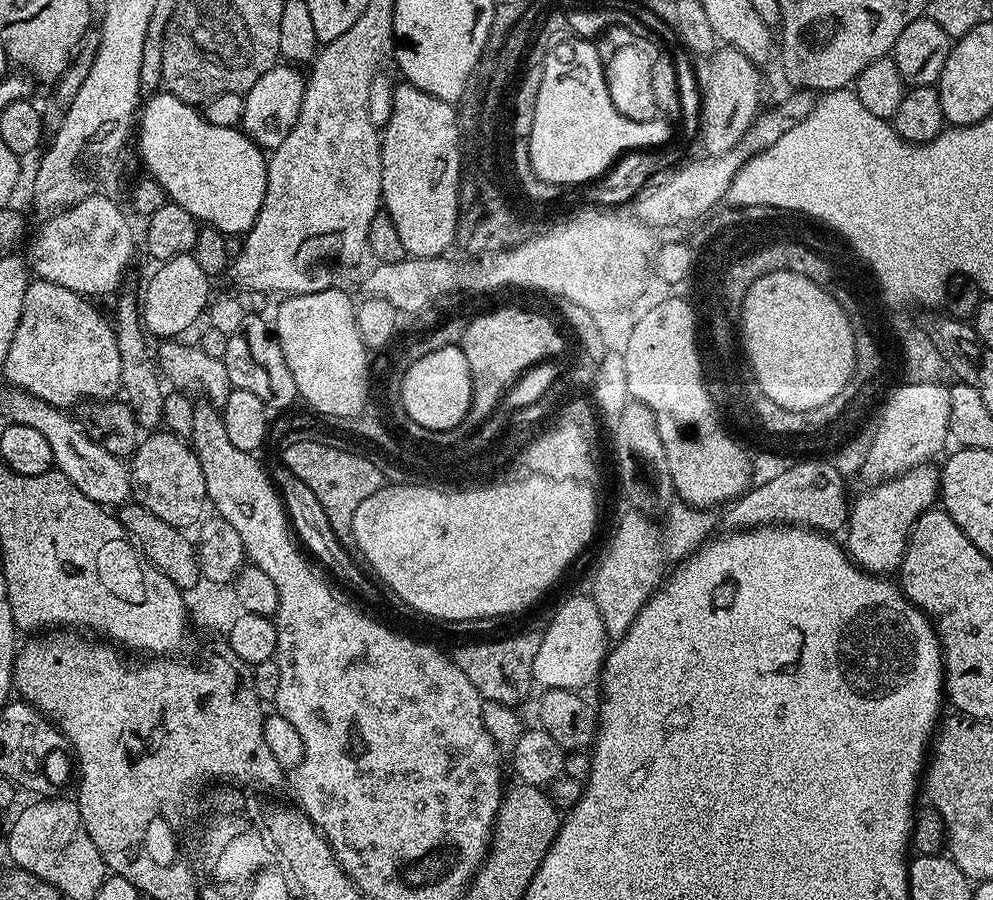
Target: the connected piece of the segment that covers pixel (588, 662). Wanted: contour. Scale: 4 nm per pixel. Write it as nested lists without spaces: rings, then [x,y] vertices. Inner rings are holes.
[[[549,619],[543,629],[538,658],[534,658],[532,679],[541,689],[571,688],[584,690],[599,677],[604,657],[610,651],[610,637],[604,624],[553,624]]]

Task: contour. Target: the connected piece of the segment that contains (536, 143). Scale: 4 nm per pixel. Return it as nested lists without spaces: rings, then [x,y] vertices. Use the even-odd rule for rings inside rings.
[[[567,38],[553,43],[544,58],[542,86],[538,86],[538,98],[534,106],[534,116],[527,129],[530,142],[530,162],[537,181],[545,180],[548,186],[554,184],[587,185],[604,175],[604,164],[615,161],[617,153],[623,151],[656,150],[671,138],[672,132],[668,120],[655,118],[650,121],[632,121],[615,108],[608,92],[605,76],[605,61],[588,38]]]

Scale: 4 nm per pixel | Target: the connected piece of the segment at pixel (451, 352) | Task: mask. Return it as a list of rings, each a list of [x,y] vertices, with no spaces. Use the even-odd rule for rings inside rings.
[[[446,345],[429,352],[424,357],[412,360],[405,367],[404,378],[399,388],[399,407],[418,426],[432,431],[446,431],[458,426],[470,410],[472,379],[470,362],[459,346]]]

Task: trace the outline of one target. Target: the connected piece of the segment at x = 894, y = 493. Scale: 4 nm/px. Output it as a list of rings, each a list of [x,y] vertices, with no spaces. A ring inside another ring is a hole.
[[[931,463],[920,464],[892,480],[871,485],[850,504],[846,533],[846,551],[866,572],[887,577],[895,573],[908,549],[908,537],[918,518],[937,503],[940,494],[940,468]],[[892,572],[892,573],[888,573]]]

